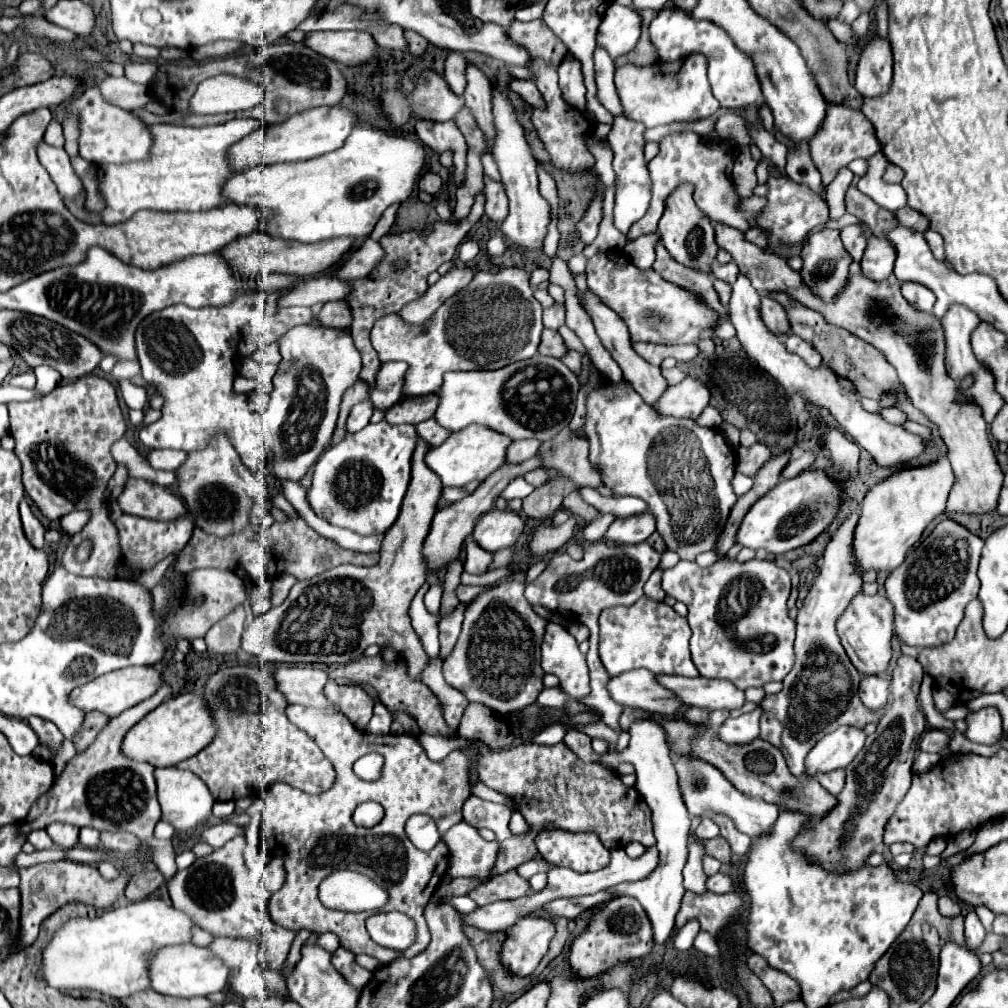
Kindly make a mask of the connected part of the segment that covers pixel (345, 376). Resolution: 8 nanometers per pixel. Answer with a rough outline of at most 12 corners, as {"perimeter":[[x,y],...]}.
{"perimeter":[[349,330],[279,338],[271,468],[301,480],[331,442],[361,356]]}

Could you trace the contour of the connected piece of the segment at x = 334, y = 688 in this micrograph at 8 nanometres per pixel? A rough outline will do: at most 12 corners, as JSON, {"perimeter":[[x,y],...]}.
{"perimeter":[[327,682],[325,696],[355,728],[373,716],[375,698],[359,686]]}

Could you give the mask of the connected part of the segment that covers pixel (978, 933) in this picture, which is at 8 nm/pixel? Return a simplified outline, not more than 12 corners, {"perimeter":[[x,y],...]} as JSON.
{"perimeter":[[975,912],[965,916],[965,942],[975,952],[985,940],[985,928]]}

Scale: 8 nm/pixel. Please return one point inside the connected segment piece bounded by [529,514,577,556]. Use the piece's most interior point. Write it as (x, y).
(547, 538)

